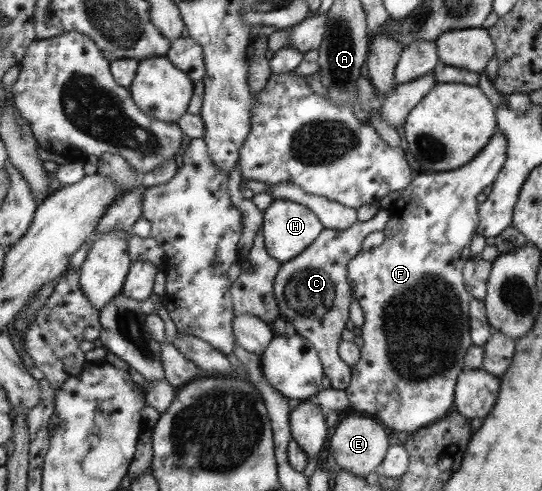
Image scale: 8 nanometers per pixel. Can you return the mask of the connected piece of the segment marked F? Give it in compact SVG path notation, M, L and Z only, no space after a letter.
M504 132L499 133L490 139L485 149L472 160L472 162L465 164L464 167L455 168L453 171L440 172L440 173L422 173L414 179L414 184L410 183L408 187L402 189L401 195L394 201L388 202L389 221L386 228L383 230L385 234L384 242L372 250L362 250L351 261L349 268L350 282L356 286L354 296L357 297L360 306L364 313L364 324L359 333L364 341L364 346L361 348L361 358L358 364L351 367L353 370L352 383L345 391L348 396L349 403L354 410L364 415L369 415L375 420L380 420L382 424L386 424L390 428L398 432L407 432L414 434L424 427L429 427L432 422L442 420L440 416L446 416L448 410L452 410L452 402L456 396L454 395L454 388L457 388L457 381L464 368L464 356L468 353L468 349L472 347L472 328L468 324L468 302L470 294L466 292L467 286L462 282L462 266L464 262L471 259L470 256L470 242L476 234L476 226L480 226L478 222L478 202L476 196L488 186L494 184L497 176L500 174L505 160L508 158L509 142L508 137Z

